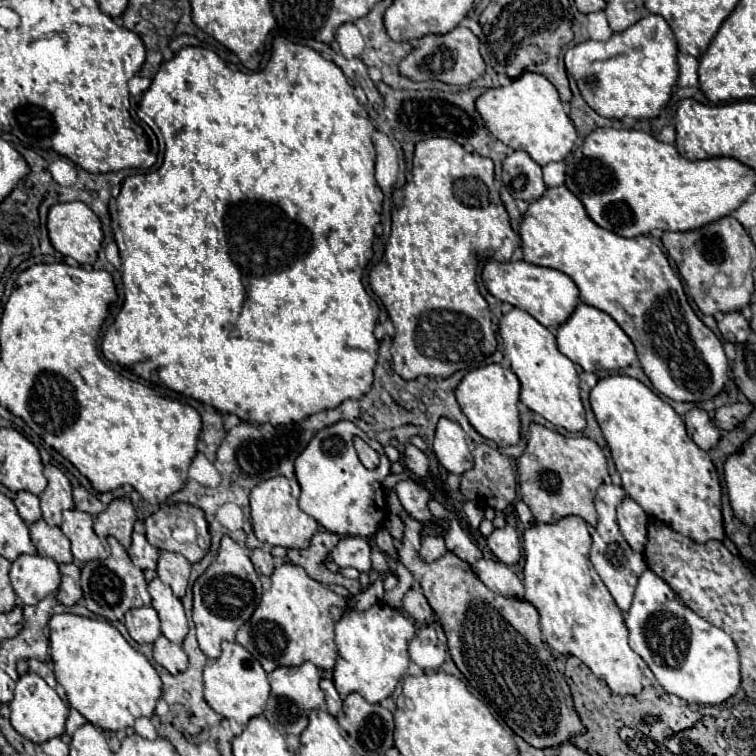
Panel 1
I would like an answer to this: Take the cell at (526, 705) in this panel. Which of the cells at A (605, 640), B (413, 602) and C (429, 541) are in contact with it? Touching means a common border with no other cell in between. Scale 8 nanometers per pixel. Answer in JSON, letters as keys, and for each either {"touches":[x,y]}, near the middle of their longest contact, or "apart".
{"A":{"touches":[540,624]},"B":{"touches":[426,599]},"C":{"touches":[420,556]}}

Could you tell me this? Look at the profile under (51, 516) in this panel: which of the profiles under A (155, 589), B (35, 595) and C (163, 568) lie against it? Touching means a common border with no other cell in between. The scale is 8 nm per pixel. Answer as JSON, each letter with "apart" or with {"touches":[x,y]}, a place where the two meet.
{"A":"apart","B":"apart","C":"apart"}

